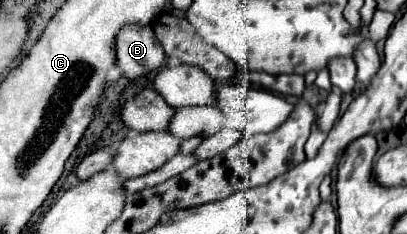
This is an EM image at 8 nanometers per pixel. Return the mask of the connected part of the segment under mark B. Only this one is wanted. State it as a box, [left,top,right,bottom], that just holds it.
[114,25,166,77]

